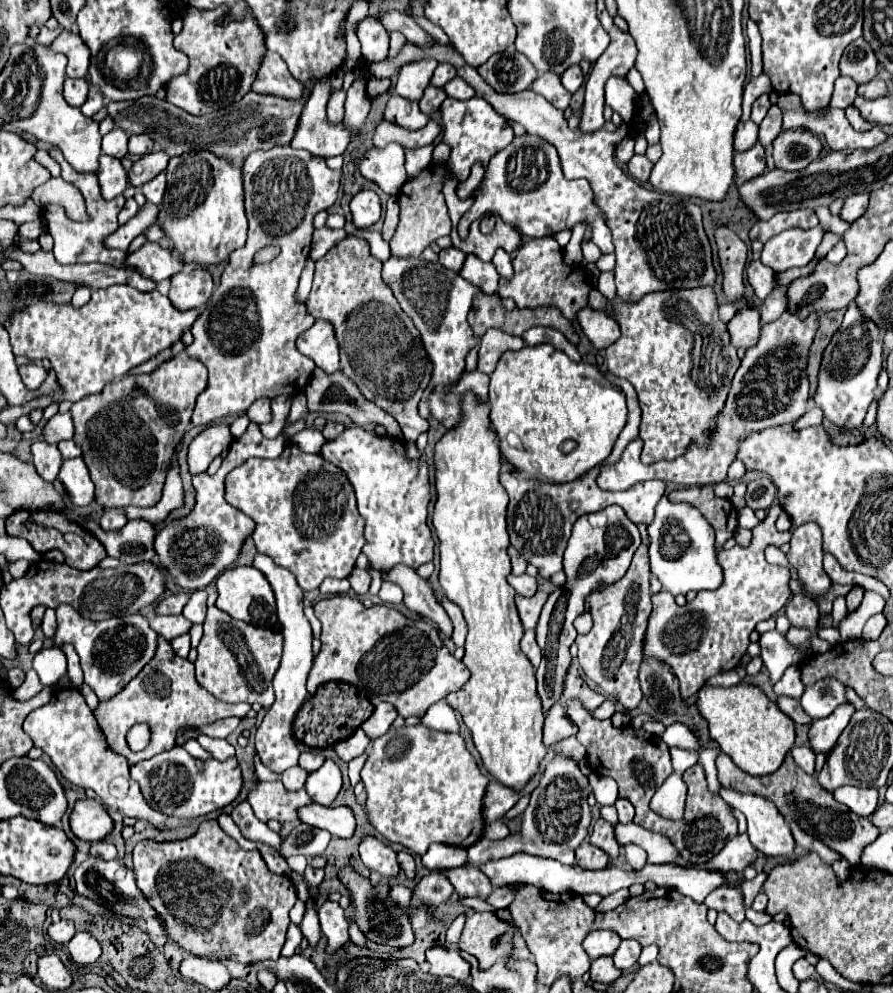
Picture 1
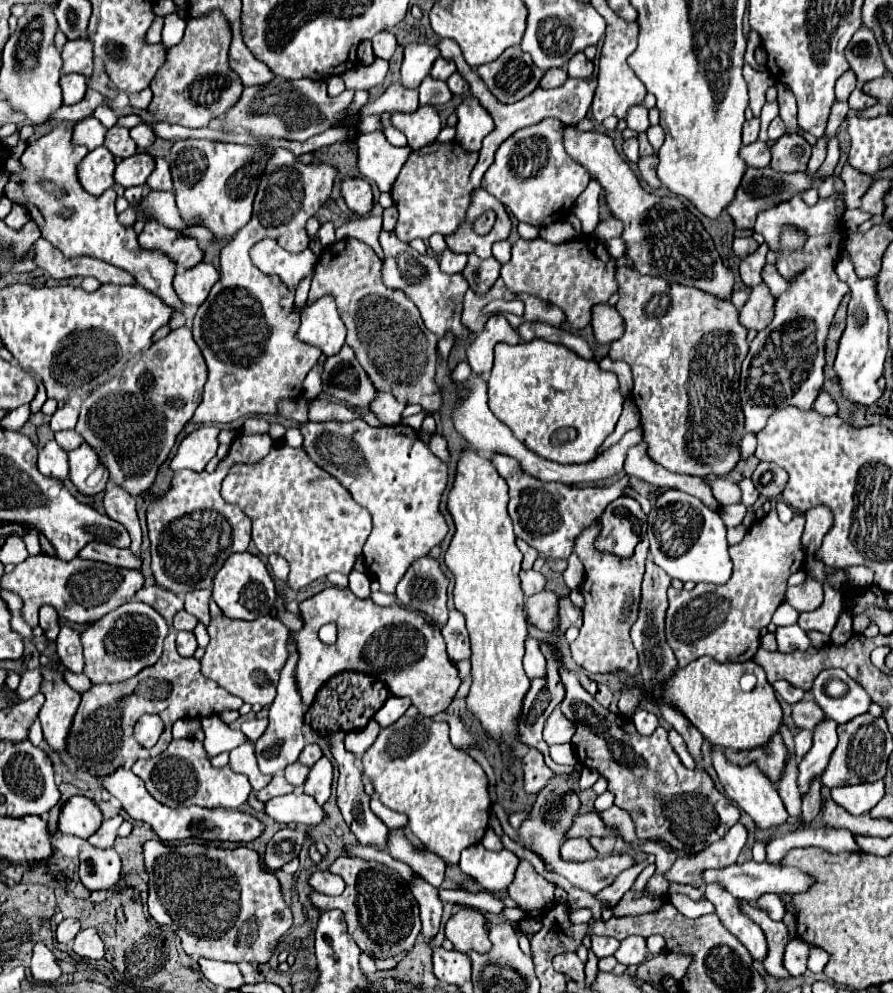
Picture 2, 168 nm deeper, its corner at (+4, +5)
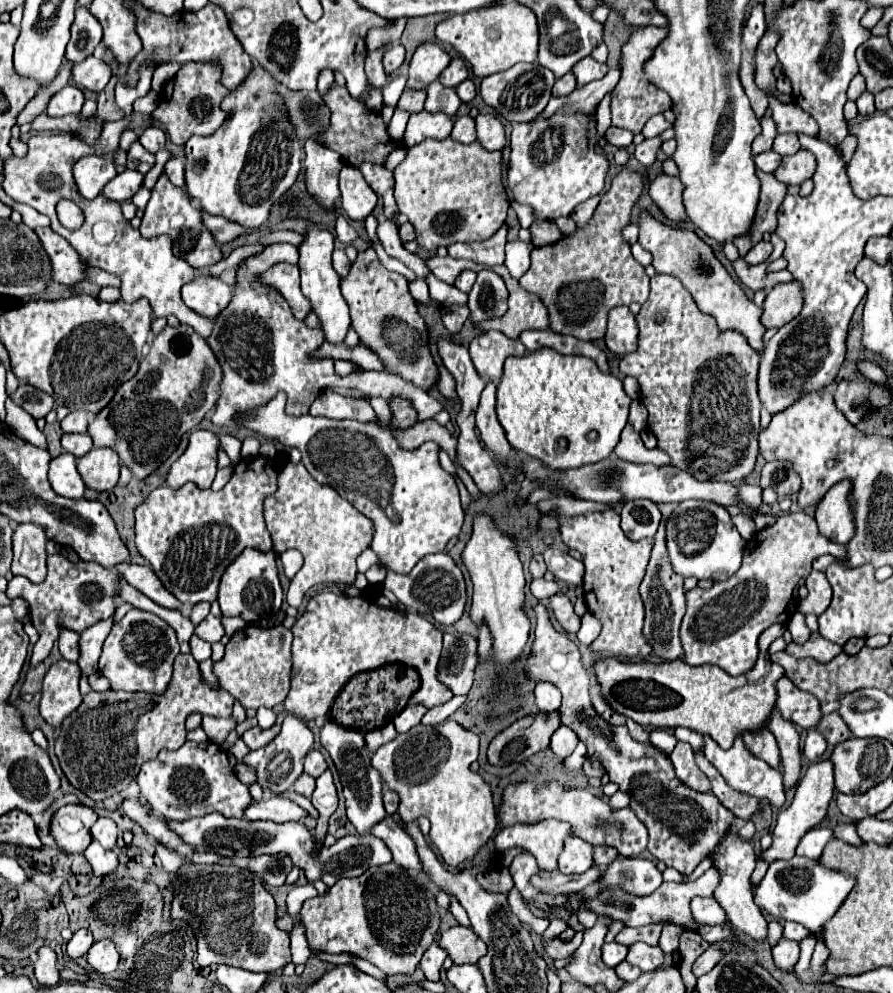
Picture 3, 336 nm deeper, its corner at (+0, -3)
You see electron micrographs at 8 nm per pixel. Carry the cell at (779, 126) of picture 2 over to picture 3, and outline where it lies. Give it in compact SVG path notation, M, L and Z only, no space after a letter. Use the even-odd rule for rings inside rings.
M780 133L780 135L776 135L772 149L776 153L780 153L780 155L792 155L792 153L796 153L800 149L798 135L796 133Z

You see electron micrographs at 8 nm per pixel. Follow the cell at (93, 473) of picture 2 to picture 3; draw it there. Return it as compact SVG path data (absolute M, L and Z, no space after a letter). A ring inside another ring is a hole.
M90 449L82 459L78 459L78 473L88 489L92 491L110 491L120 477L118 455L108 449Z

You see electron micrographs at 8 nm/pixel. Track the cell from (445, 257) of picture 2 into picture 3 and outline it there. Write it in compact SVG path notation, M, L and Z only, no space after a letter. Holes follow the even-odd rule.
M464 269L458 277L456 277L456 281L454 281L454 285L460 289L460 291L464 291L464 293L468 293L468 289L470 289L470 285L474 283L474 277L476 277L476 273L472 271L472 269Z

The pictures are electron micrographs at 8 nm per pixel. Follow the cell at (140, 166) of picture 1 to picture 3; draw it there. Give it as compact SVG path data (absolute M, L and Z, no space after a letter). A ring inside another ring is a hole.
M126 169L124 173L116 175L116 177L106 185L106 189L104 189L102 193L104 193L108 199L112 199L112 201L120 201L120 203L122 203L122 201L132 199L134 193L142 187L142 183L144 183L144 175L142 175L142 173Z

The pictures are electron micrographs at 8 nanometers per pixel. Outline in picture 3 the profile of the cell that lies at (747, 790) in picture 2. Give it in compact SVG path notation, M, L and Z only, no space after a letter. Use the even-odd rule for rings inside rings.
M704 737L704 741L706 741L704 743L704 755L720 771L720 775L726 779L726 783L732 789L758 799L760 805L770 805L770 807L776 807L776 809L784 805L784 789L782 789L782 775L780 775L780 771L772 769L762 759L756 759L748 749L744 749L744 743L742 741L736 741L726 751L720 749L718 743L712 741L710 737Z

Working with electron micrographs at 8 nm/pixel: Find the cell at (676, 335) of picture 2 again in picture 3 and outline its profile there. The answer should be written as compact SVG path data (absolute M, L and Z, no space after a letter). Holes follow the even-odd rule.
M654 275L650 279L650 297L636 315L640 329L638 349L620 359L620 371L640 383L640 401L648 409L648 429L656 435L658 447L672 457L672 465L688 471L698 481L740 481L746 479L758 457L760 401L756 389L760 355L746 343L746 337L734 329L720 331L714 317L700 313L696 301L676 277ZM694 457L722 457L726 467L688 467Z

